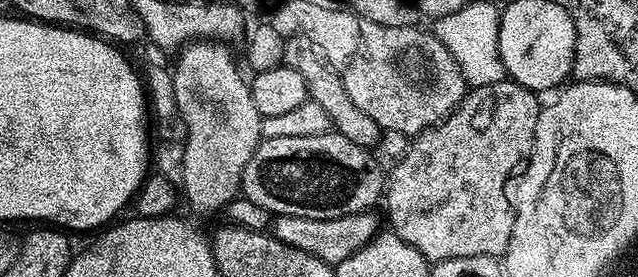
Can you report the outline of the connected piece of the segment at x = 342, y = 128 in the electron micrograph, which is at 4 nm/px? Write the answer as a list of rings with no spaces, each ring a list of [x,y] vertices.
[[[294,32],[294,35],[291,33],[287,37],[284,44],[284,63],[296,68],[296,72],[304,76],[309,101],[320,104],[320,108],[328,112],[331,127],[340,136],[344,136],[344,140],[352,140],[352,144],[357,146],[374,148],[374,145],[384,138],[383,130],[378,127],[376,120],[372,120],[372,116],[368,116],[361,108],[356,108],[356,103],[348,96],[344,88],[344,80],[340,80],[339,71],[334,66],[330,67],[322,57],[324,57],[323,51],[317,50],[312,40],[308,40],[308,36]]]

